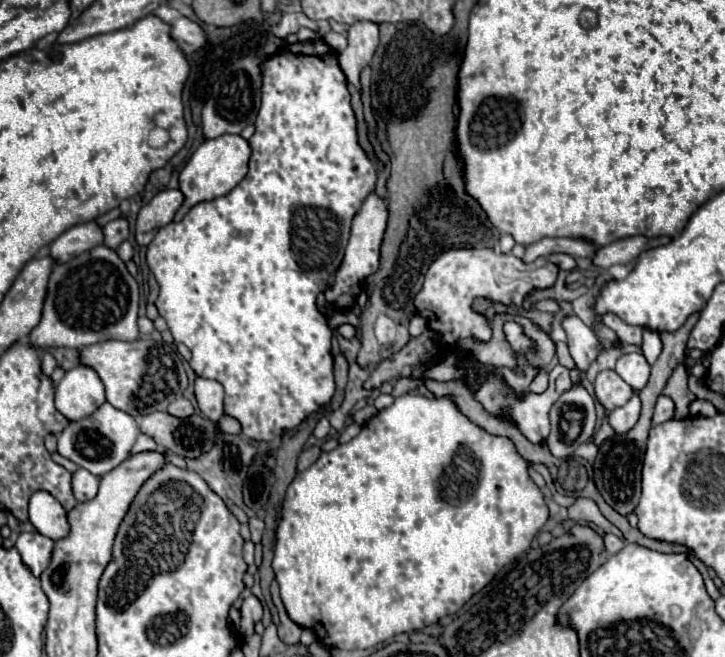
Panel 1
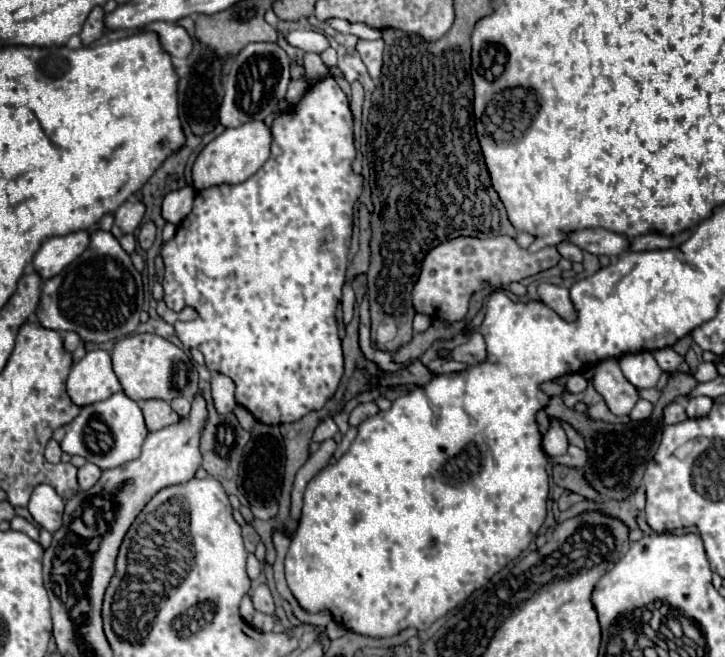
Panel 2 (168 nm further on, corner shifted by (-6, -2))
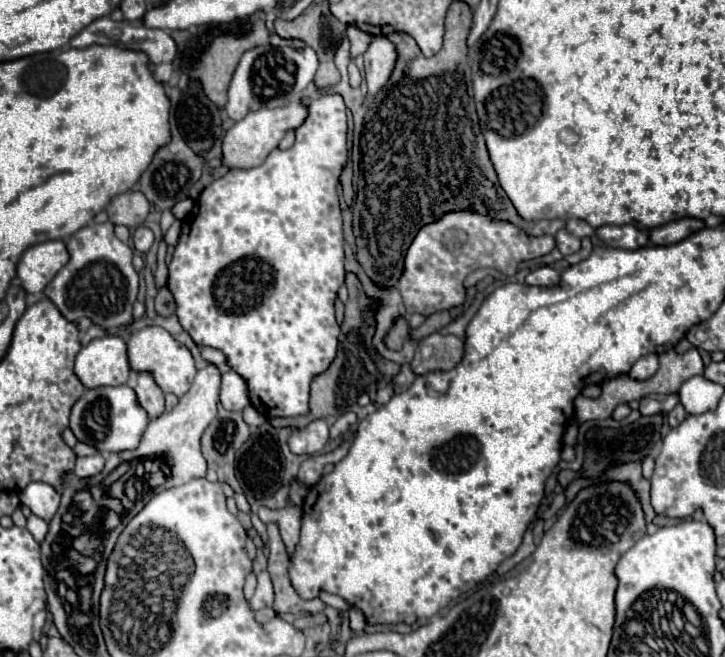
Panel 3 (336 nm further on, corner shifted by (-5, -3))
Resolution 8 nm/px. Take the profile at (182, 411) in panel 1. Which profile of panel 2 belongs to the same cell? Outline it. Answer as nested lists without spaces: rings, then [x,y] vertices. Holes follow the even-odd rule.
[[[178,397],[172,401],[172,409],[180,415],[180,417],[188,417],[190,409],[192,409],[192,401],[186,399],[186,397]]]

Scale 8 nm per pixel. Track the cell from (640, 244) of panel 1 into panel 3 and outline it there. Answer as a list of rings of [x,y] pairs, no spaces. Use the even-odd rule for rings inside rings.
[[[683,218],[683,220],[675,220],[675,222],[669,222],[669,224],[663,224],[661,228],[653,228],[649,238],[657,246],[669,246],[669,244],[681,242],[683,238],[687,238],[695,230],[697,230],[695,218]]]

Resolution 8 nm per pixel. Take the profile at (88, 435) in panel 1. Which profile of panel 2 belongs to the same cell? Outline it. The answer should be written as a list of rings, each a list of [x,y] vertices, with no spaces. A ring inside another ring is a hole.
[[[118,391],[106,401],[82,407],[80,415],[68,425],[66,437],[62,439],[60,447],[64,453],[80,455],[104,471],[136,459],[140,455],[144,437],[148,437],[148,429],[144,425],[144,417],[138,403]]]

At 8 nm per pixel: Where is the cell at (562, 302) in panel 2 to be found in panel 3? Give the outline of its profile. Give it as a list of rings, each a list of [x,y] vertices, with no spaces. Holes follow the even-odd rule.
[[[541,266],[533,272],[529,272],[525,276],[525,282],[533,284],[533,286],[555,286],[559,282],[559,272],[553,270],[551,266]]]

